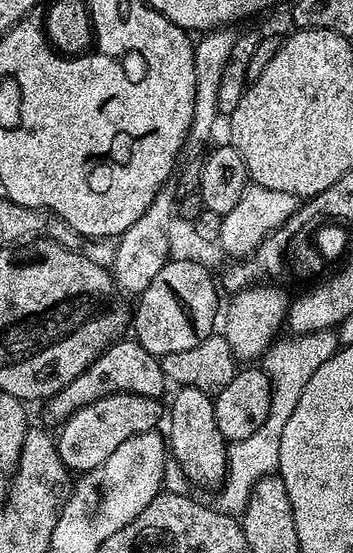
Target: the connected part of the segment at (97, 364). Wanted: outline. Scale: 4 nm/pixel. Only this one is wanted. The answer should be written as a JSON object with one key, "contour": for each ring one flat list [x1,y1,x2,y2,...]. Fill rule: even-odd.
{"contour":[[121,338,115,340,85,372,78,374,74,382,62,386,62,390,49,396,46,407,50,419,63,422,69,420,78,410,90,406,90,402,98,402,98,398,106,398,119,392,160,398,163,397,164,387,166,381,160,357,150,354,150,350,146,350,135,338]]}

